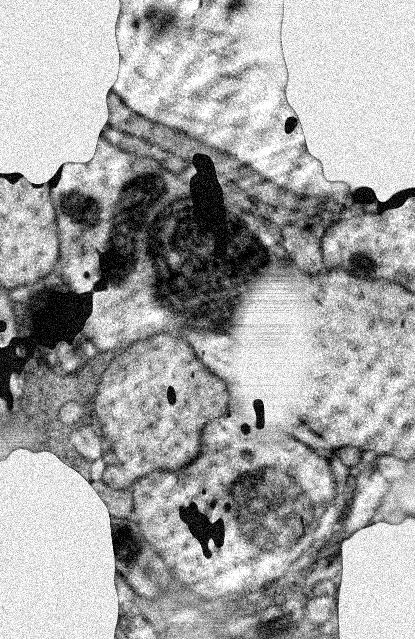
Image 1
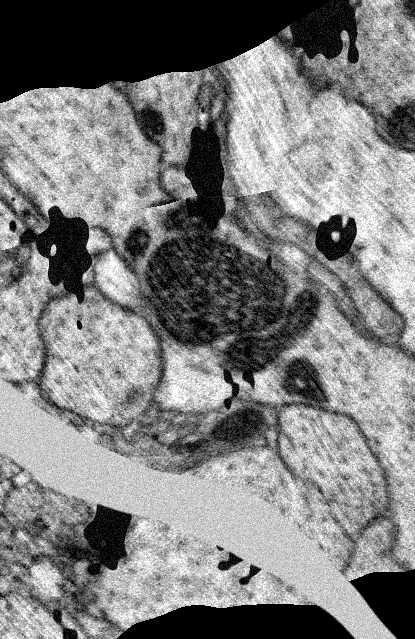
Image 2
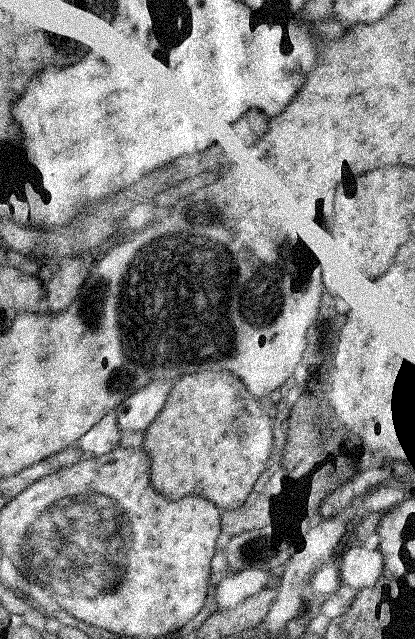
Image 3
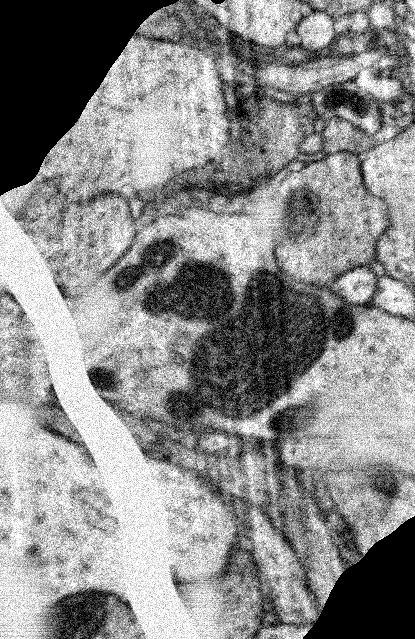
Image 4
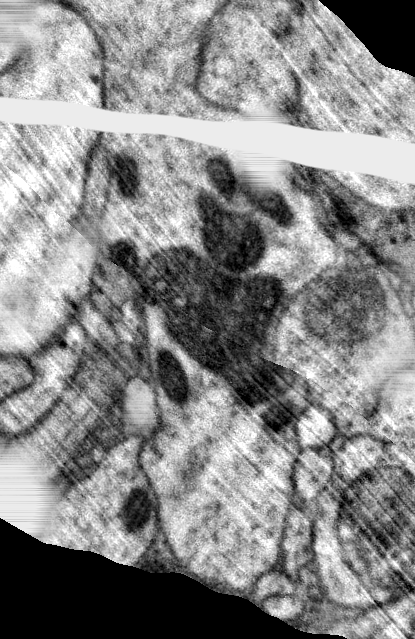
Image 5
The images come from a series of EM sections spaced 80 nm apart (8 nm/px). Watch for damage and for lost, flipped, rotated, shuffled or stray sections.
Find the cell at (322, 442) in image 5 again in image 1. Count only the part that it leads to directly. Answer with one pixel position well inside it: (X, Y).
(222, 354)

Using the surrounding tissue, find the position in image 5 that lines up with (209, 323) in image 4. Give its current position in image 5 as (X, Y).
(211, 251)

